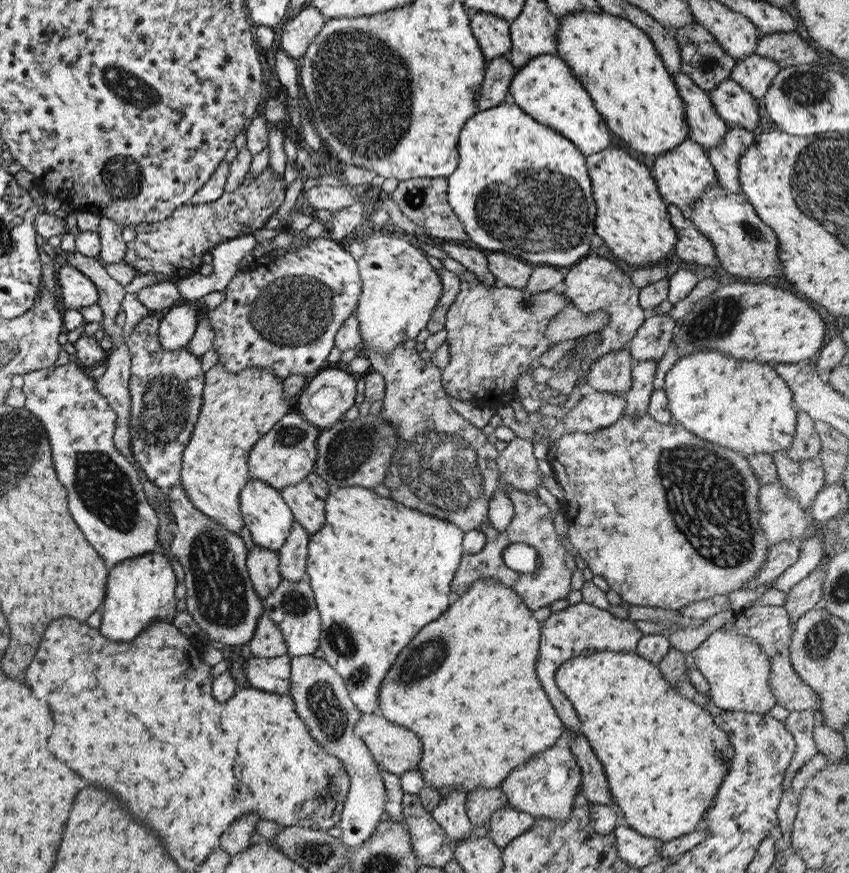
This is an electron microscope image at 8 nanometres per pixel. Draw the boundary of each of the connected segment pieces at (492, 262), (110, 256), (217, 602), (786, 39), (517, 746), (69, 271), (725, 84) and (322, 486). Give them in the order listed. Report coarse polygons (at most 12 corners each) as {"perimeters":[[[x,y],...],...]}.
{"perimeters":[[[503,253],[485,260],[497,283],[525,287],[533,266]],[[99,216],[102,264],[124,258],[126,242],[115,222]],[[165,492],[185,606],[208,640],[249,642],[263,612],[241,537]],[[795,31],[761,35],[754,53],[780,69],[818,60]],[[474,580],[399,652],[376,712],[425,785],[493,788],[558,744],[540,623]],[[73,266],[59,268],[55,286],[66,309],[95,304],[96,286]],[[733,79],[707,91],[729,128],[757,124],[757,102]],[[317,473],[278,490],[311,536],[324,521],[328,484]]]}

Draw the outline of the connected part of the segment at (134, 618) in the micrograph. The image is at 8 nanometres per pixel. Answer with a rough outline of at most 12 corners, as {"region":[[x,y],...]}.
{"region":[[158,549],[108,569],[98,629],[131,640],[175,615]]}

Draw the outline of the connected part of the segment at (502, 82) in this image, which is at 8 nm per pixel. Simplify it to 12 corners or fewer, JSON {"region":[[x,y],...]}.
{"region":[[504,55],[486,59],[479,111],[508,101],[516,68]]}

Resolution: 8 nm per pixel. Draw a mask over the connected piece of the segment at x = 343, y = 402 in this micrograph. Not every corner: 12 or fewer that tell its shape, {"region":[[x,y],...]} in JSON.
{"region":[[344,365],[307,379],[293,410],[324,430],[355,400]]}

